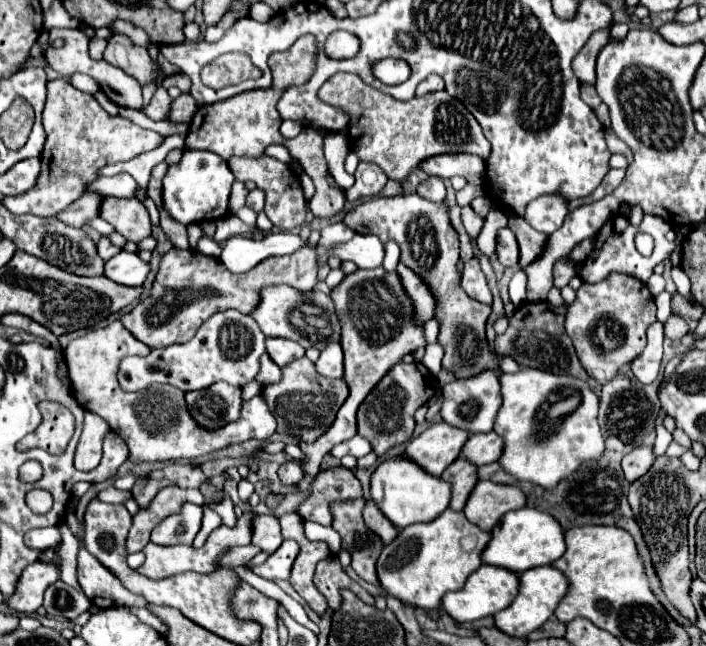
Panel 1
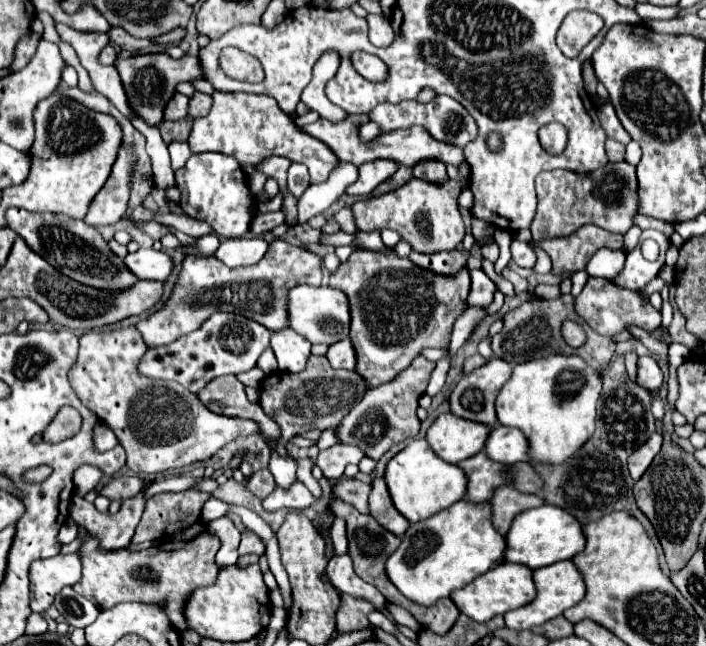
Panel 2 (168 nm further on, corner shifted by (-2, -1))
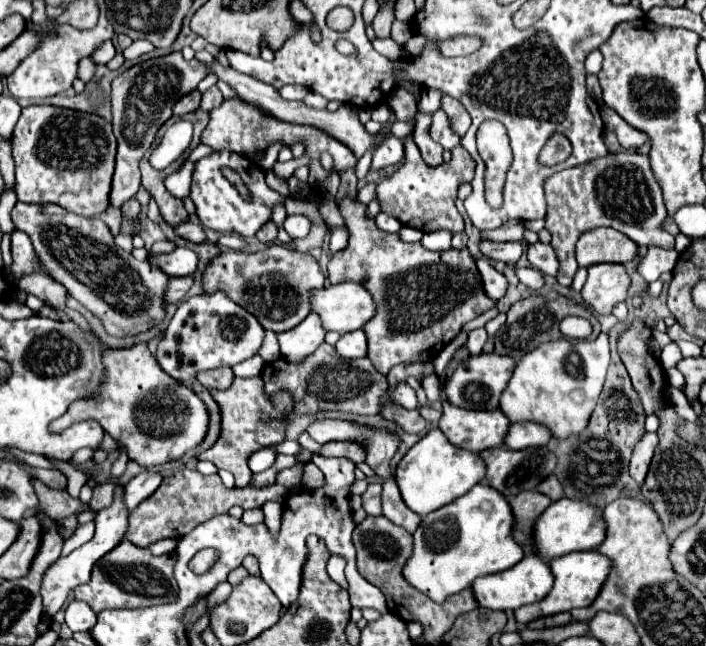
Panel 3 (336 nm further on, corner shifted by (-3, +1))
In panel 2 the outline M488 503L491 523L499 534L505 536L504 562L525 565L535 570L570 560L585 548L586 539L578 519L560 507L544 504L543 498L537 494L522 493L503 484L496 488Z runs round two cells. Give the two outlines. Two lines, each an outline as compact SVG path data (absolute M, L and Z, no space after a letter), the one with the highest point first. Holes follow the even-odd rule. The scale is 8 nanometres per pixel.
M508 484L496 488L488 503L491 508L491 523L503 536L507 536L515 516L525 510L544 505L541 496L522 493Z
M544 504L515 516L505 536L505 542L504 562L525 565L528 569L535 570L572 559L574 555L583 551L586 539L582 533L582 524L576 517L572 517L560 507Z

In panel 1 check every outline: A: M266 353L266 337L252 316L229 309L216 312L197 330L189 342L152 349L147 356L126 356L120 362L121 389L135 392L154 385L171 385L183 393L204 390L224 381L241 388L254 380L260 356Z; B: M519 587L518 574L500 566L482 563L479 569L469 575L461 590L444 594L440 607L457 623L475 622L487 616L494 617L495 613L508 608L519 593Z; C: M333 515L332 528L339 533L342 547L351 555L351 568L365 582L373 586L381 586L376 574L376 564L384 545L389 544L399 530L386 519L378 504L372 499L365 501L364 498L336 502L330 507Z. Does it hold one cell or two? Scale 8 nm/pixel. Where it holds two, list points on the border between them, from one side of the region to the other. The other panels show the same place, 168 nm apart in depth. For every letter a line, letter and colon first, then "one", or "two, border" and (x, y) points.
A: one
B: one
C: two, border (365, 501), (361, 509), (363, 521), (384, 544)

